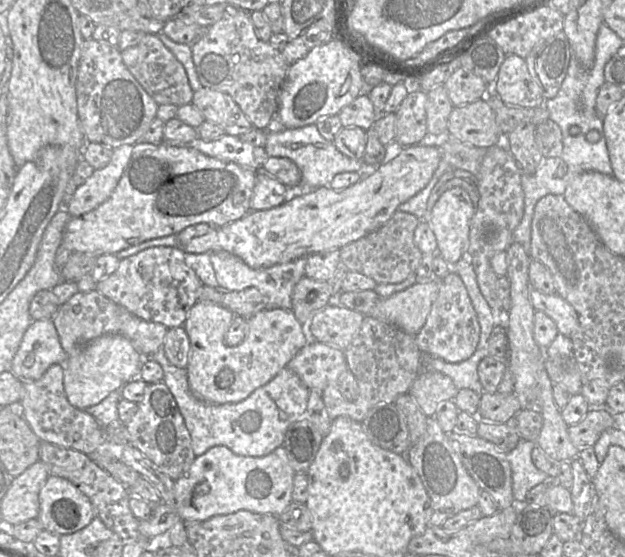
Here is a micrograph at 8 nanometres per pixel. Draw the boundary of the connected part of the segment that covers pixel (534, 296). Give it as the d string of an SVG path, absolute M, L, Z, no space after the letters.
M535 288L530 290L530 301L556 323L558 331L569 337L579 325L578 314L571 304L558 294L546 294Z

